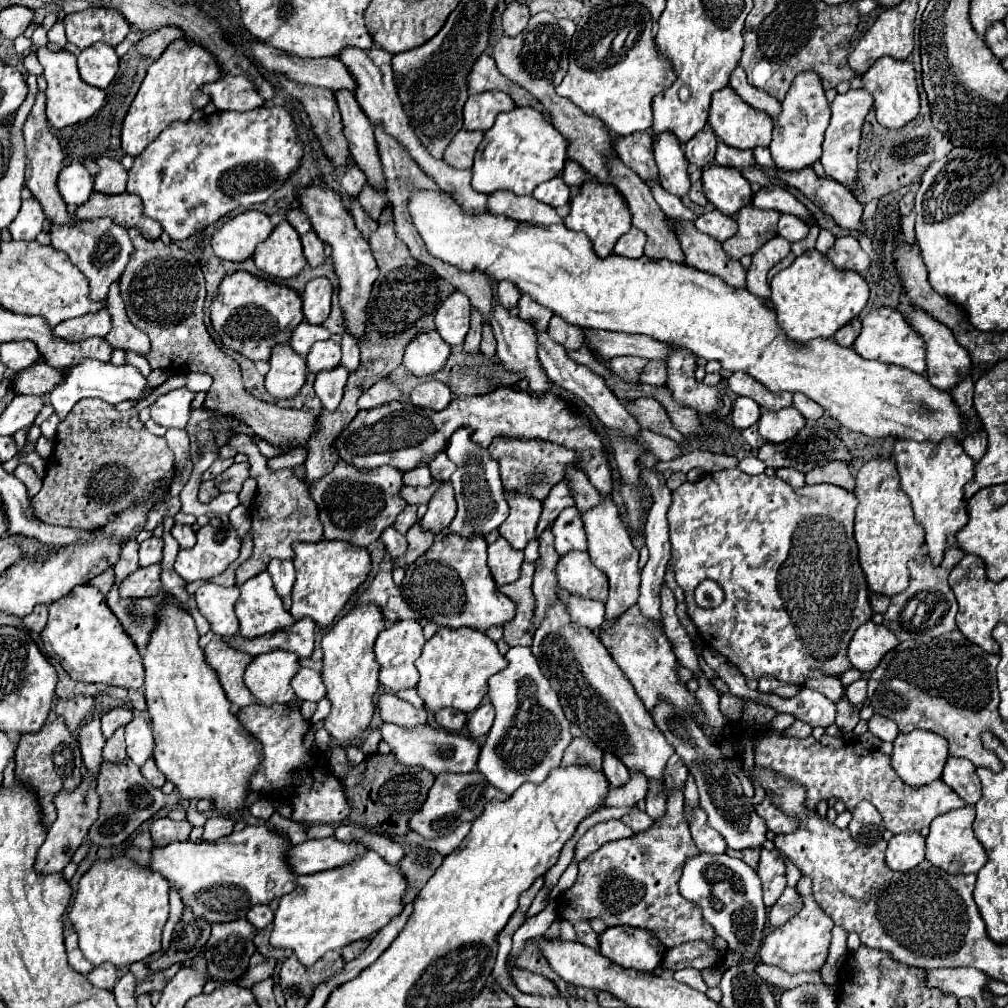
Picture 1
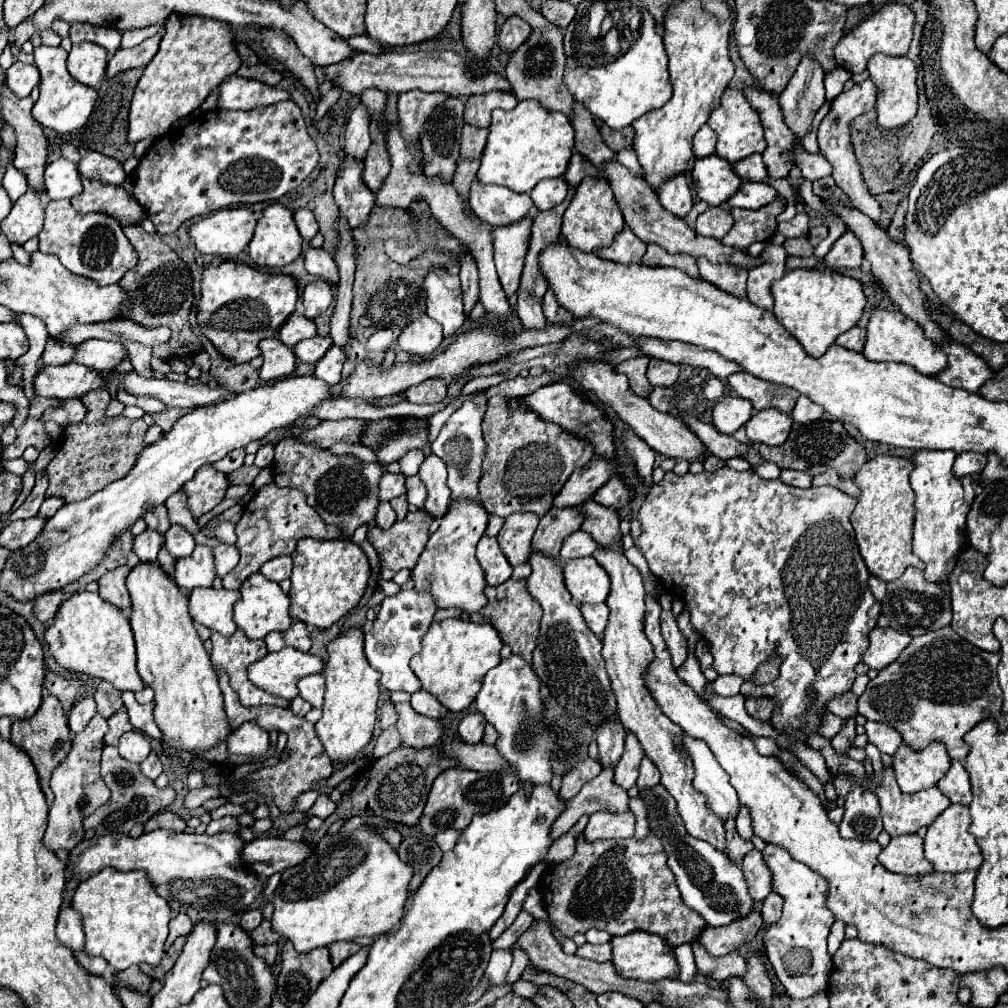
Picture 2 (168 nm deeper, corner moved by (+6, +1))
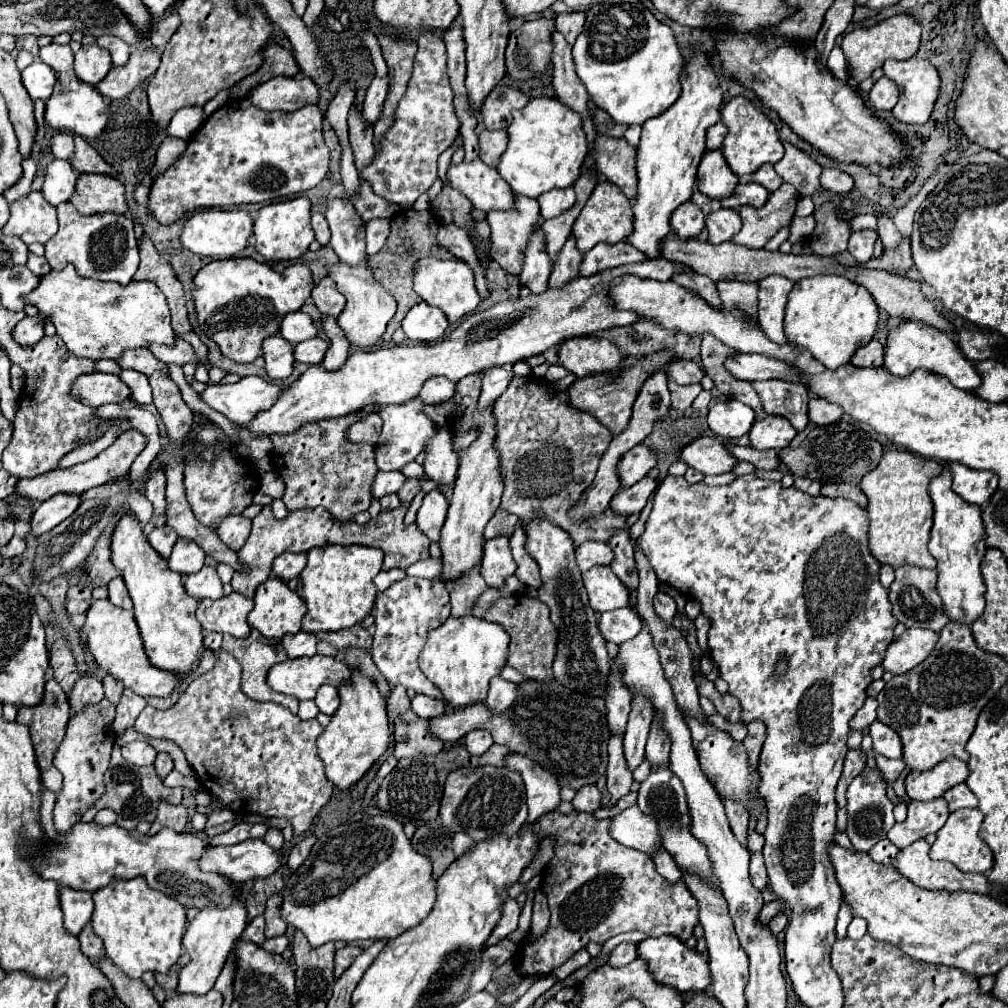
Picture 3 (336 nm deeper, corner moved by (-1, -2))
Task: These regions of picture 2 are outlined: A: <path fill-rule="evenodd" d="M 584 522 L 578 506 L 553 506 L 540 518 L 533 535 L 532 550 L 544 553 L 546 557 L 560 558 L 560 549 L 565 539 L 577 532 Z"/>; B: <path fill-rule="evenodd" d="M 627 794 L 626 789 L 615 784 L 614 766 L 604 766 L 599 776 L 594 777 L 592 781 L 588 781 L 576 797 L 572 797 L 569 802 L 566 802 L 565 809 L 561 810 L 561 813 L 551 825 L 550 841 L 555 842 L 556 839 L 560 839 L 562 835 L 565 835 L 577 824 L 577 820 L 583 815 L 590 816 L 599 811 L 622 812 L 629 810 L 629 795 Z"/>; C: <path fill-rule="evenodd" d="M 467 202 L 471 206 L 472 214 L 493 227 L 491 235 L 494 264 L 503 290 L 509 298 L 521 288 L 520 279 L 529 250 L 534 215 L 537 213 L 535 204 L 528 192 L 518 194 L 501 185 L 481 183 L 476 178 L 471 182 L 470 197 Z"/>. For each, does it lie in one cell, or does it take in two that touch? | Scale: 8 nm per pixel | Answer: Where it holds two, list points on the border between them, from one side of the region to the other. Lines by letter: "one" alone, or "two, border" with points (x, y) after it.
A: one
B: one
C: two, border (533, 215), (522, 216), (509, 224), (493, 227)

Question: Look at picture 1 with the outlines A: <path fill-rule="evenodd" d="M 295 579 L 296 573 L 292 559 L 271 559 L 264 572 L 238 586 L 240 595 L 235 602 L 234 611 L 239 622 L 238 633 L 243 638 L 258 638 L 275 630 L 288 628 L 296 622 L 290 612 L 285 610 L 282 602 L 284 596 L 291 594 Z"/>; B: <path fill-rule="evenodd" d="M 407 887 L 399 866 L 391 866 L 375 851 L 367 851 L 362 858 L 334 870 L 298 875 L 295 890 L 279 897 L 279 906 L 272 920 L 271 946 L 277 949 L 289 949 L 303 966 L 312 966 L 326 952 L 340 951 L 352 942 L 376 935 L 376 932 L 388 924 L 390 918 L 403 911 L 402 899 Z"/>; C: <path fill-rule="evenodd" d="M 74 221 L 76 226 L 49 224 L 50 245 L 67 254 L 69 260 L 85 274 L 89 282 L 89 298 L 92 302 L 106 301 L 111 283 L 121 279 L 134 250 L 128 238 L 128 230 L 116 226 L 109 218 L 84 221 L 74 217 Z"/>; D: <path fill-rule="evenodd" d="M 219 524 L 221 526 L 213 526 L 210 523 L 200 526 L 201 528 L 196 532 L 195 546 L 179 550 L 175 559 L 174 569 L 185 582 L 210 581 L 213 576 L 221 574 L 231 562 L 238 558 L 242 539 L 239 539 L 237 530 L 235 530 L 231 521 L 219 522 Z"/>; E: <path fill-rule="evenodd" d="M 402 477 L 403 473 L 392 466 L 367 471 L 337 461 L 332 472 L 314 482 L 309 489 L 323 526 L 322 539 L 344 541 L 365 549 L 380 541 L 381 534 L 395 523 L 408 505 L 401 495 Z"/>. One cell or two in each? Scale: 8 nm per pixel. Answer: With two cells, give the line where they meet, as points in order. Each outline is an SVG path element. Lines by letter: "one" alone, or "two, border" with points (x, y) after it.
A: two, border (266, 569), (272, 581), (274, 591), (281, 599)
B: one
C: one
D: one
E: one

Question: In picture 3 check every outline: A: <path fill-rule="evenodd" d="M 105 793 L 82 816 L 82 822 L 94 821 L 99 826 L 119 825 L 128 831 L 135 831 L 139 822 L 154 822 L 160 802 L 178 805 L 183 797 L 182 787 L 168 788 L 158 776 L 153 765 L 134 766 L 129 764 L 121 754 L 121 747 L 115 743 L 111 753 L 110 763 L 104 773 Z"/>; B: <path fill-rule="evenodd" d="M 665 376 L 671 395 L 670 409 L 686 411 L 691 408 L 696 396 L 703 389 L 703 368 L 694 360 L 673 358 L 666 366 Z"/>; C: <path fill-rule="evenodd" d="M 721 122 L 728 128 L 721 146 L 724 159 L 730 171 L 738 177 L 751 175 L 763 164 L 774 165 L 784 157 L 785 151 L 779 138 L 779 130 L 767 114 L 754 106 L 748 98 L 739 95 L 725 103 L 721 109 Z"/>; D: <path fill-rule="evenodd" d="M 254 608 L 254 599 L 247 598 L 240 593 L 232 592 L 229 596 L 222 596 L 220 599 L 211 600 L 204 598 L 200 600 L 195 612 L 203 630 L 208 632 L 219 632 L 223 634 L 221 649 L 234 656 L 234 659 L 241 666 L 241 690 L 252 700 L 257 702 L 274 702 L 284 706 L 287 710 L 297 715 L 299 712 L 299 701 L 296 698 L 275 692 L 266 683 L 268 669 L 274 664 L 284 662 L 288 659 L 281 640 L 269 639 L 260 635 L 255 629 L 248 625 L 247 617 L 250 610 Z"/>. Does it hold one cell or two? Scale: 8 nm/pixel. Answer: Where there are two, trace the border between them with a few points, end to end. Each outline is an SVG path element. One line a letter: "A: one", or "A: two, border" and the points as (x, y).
A: two, border (93, 820), (94, 816), (103, 807), (107, 807), (117, 815), (115, 823)
B: two, border (667, 381), (671, 380), (680, 384), (700, 383)
C: one
D: two, border (253, 629), (244, 637), (236, 637), (227, 633), (223, 634)

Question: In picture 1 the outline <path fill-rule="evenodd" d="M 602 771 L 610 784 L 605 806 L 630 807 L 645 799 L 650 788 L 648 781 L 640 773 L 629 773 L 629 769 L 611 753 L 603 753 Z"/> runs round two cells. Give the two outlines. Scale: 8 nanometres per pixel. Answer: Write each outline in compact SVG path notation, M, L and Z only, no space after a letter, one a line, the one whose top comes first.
M603 753L602 771L609 781L610 788L625 786L631 779L629 769L618 758L612 757L611 753Z
M631 773L631 779L629 779L629 782L627 782L625 786L609 789L604 805L608 807L611 806L611 808L613 808L613 806L633 806L645 799L649 788L650 784L640 773Z

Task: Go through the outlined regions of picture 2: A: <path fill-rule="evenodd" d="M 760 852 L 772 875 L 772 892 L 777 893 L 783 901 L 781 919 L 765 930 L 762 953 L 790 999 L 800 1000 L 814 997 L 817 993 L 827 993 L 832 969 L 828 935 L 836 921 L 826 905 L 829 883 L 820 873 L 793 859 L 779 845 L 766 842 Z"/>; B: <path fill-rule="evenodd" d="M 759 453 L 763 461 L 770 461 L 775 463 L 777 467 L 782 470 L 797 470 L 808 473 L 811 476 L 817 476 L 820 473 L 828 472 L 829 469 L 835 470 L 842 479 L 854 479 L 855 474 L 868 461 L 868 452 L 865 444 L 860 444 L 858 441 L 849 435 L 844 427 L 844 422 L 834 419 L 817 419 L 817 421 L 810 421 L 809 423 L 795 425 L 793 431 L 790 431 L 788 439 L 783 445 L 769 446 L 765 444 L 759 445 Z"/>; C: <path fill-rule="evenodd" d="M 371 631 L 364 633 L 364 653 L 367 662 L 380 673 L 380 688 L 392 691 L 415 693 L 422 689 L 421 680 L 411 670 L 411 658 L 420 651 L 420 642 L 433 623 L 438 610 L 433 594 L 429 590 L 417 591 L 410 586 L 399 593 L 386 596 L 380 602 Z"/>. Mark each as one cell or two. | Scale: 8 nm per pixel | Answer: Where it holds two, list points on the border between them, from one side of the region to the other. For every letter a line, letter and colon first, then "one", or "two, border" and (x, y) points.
A: one
B: one
C: one

